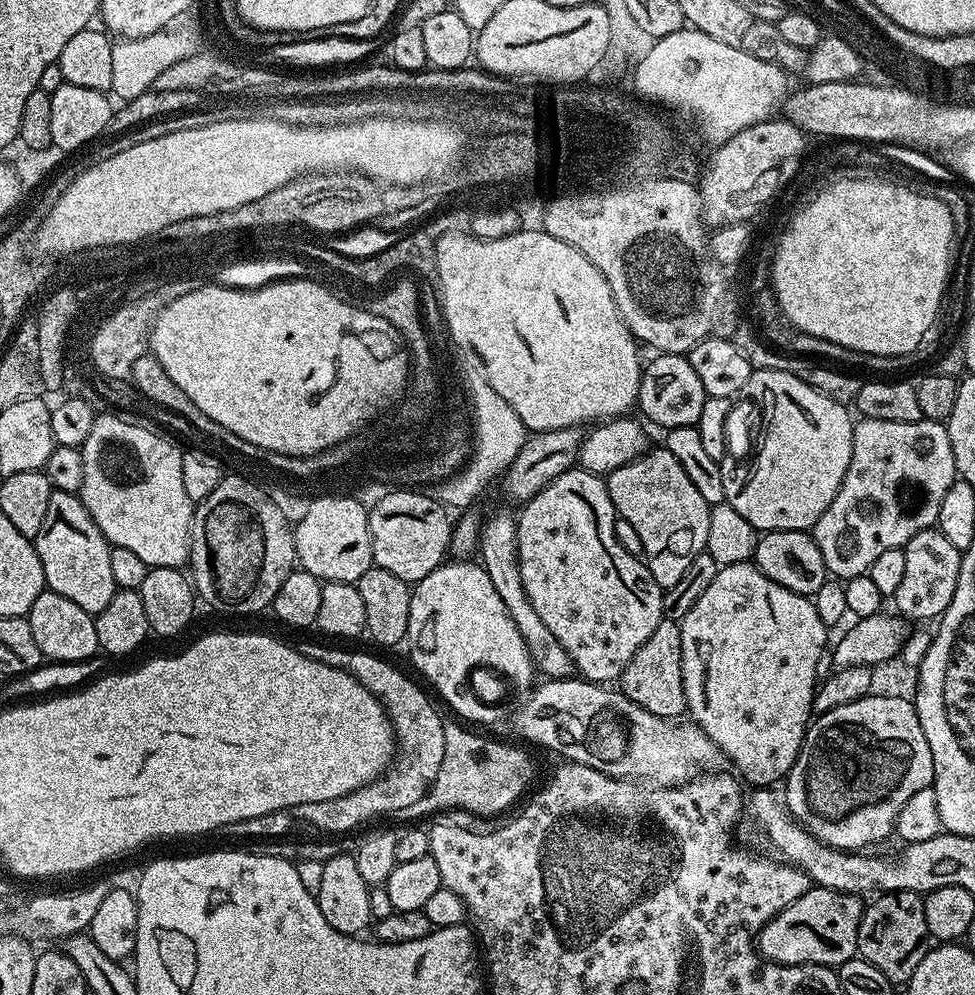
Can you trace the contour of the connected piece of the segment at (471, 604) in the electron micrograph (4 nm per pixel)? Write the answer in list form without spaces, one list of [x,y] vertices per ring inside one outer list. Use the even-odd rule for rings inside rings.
[[[456,558],[451,562],[440,564],[433,572],[426,574],[426,578],[415,581],[410,598],[406,648],[412,651],[413,666],[436,687],[437,694],[457,712],[457,717],[473,716],[488,724],[500,716],[500,708],[496,704],[502,703],[508,692],[504,680],[523,690],[533,687],[532,659],[526,650],[526,642],[522,642],[522,634],[518,634],[514,618],[510,618],[502,598],[498,598],[498,590],[494,590],[494,582],[490,582],[490,574],[486,574],[483,564],[468,558]],[[475,668],[489,668],[492,671],[488,676],[488,700],[492,704],[476,705],[476,692],[472,689],[471,680]]]

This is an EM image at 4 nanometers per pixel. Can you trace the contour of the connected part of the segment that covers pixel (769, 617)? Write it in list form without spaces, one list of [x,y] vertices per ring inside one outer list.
[[[749,562],[746,564],[725,564],[723,566],[717,567],[716,573],[714,574],[714,582],[710,582],[710,586],[706,586],[706,590],[702,590],[702,598],[698,598],[698,602],[694,602],[694,606],[690,606],[690,614],[686,614],[686,618],[679,621],[679,626],[680,637],[682,638],[682,686],[684,687],[684,706],[687,715],[690,717],[691,723],[694,723],[700,727],[703,732],[705,732],[705,734],[710,738],[710,742],[714,742],[719,746],[719,748],[722,750],[725,761],[727,761],[729,765],[733,764],[733,766],[737,768],[735,771],[739,773],[739,775],[743,777],[745,781],[748,779],[749,782],[752,783],[752,786],[779,785],[781,781],[787,777],[788,771],[794,766],[794,762],[798,758],[800,747],[804,741],[804,735],[808,733],[809,723],[814,716],[812,711],[812,699],[816,696],[816,689],[818,687],[818,676],[816,680],[816,671],[818,671],[820,668],[820,659],[822,659],[823,656],[825,659],[826,649],[830,644],[830,639],[828,640],[828,636],[830,636],[830,630],[822,622],[822,618],[818,618],[818,610],[814,610],[814,606],[812,605],[811,599],[809,599],[809,597],[798,594],[794,590],[786,590],[786,586],[778,586],[778,582],[774,582],[770,578],[766,578],[766,574],[762,574],[759,568],[756,567],[755,563]]]

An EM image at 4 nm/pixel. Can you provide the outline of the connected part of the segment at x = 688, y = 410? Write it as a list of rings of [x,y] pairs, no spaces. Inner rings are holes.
[[[656,354],[653,360],[643,365],[640,373],[640,399],[638,401],[639,411],[644,411],[645,421],[653,420],[660,430],[677,428],[678,426],[695,426],[698,418],[702,415],[702,406],[708,401],[706,390],[702,390],[702,381],[694,366],[690,366],[687,355],[684,354]]]

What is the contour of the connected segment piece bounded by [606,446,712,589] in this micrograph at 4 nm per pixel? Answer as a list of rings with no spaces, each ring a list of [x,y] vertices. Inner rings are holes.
[[[662,446],[653,447],[634,462],[608,473],[606,483],[617,517],[623,523],[625,520],[640,539],[639,551],[654,582],[663,589],[674,586],[674,582],[682,578],[686,566],[706,549],[712,513],[706,498],[698,494],[678,458]]]

